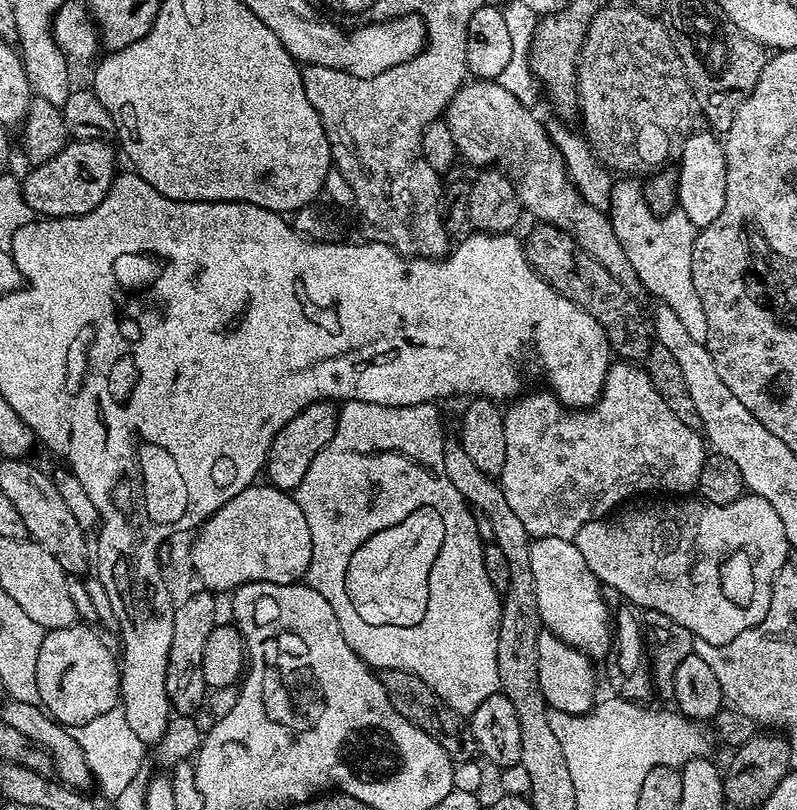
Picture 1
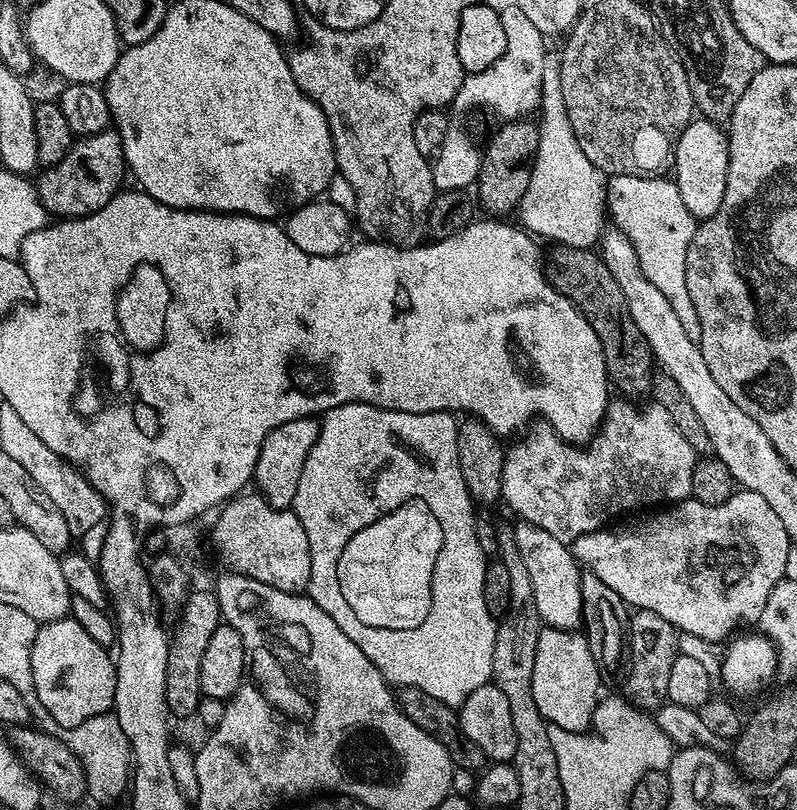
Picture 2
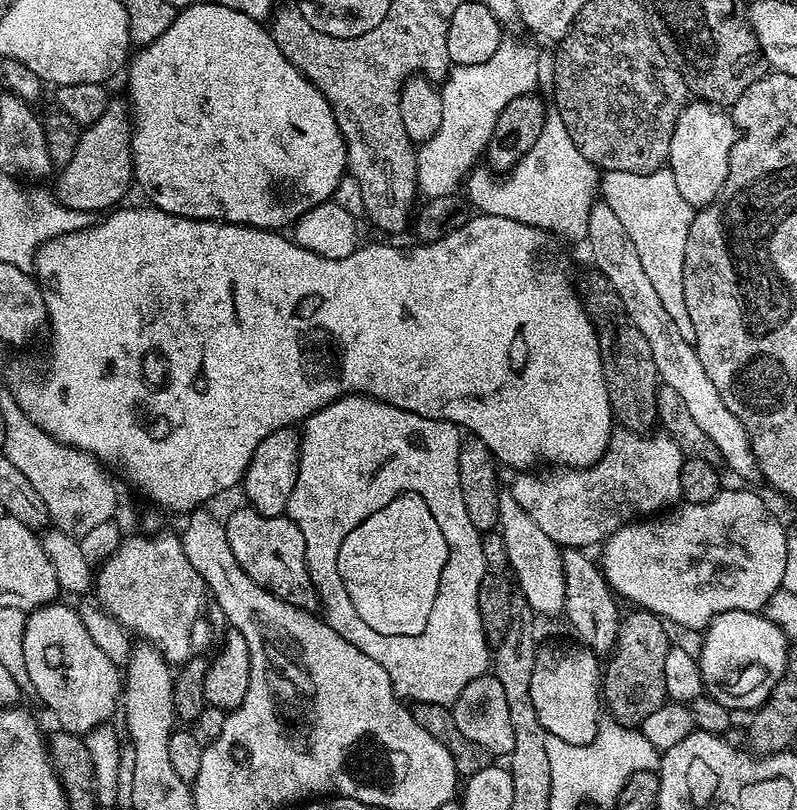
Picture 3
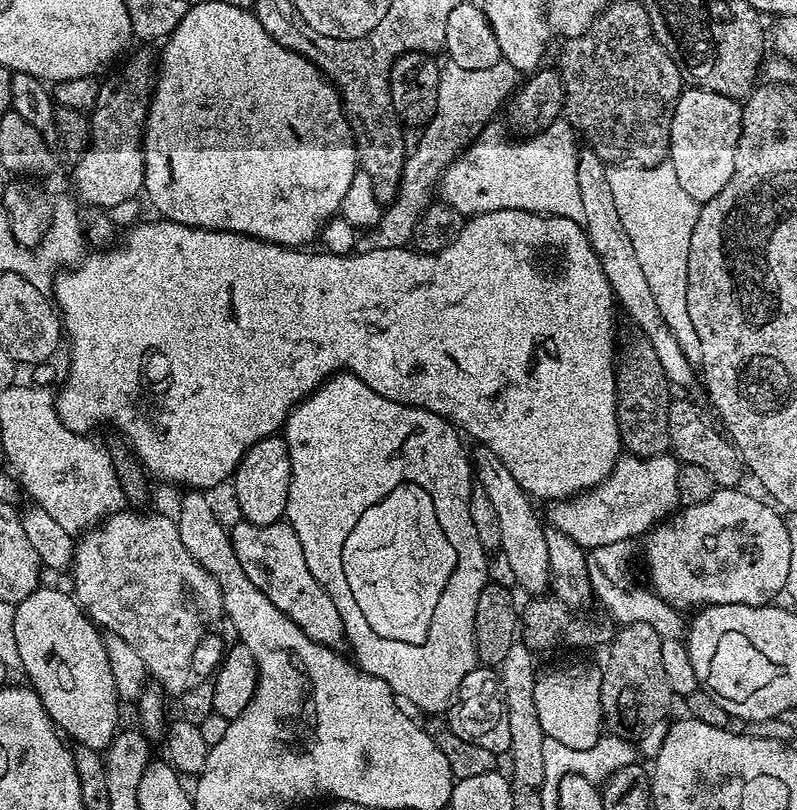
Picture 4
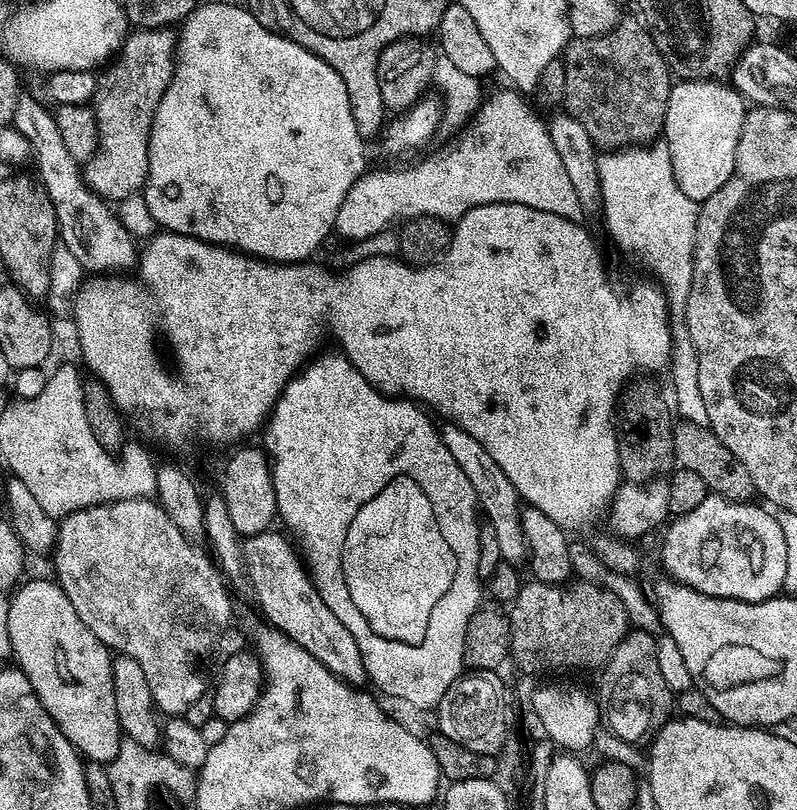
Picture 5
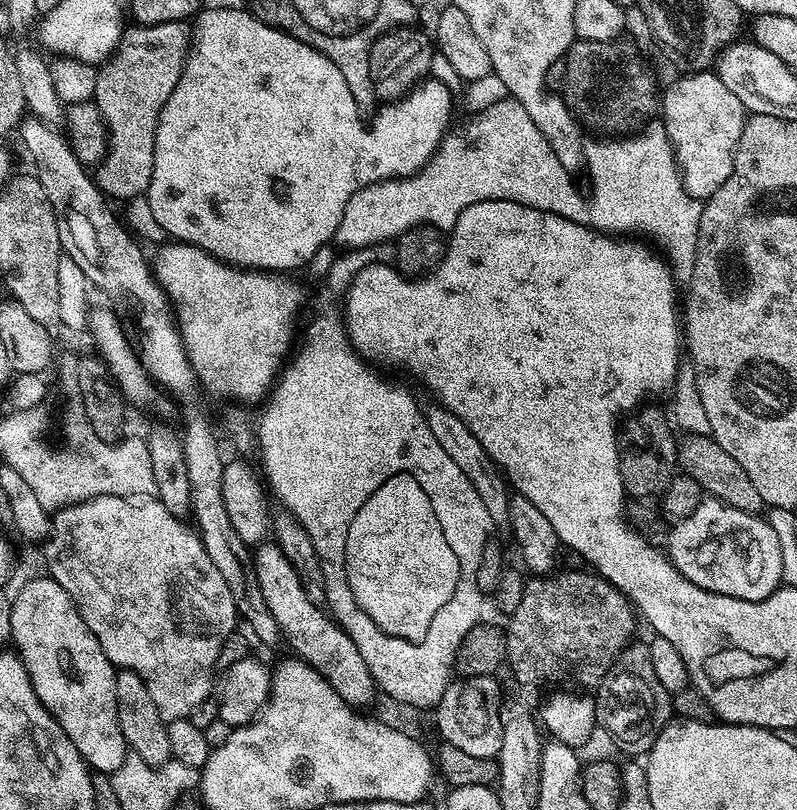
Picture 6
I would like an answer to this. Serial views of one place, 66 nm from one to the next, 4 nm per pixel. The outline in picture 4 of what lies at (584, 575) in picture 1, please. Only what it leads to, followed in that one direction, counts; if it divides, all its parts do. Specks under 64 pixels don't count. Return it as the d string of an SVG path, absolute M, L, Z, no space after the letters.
M483 446L473 447L470 452L470 463L474 469L474 478L479 491L484 492L494 506L499 519L501 544L499 551L512 571L512 576L525 588L528 594L544 594L550 588L550 556L546 554L545 527L532 509L533 501L527 492L514 482L514 474L502 466L502 462L494 454L494 450Z

